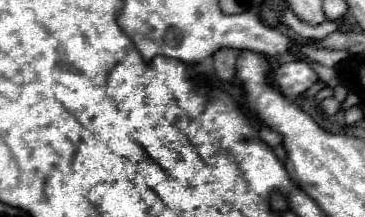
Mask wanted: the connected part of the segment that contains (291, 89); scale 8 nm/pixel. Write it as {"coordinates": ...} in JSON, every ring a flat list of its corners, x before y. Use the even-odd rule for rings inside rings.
{"coordinates":[[290,61,270,73,272,85,286,97,298,97,318,81,318,75,304,61]]}

